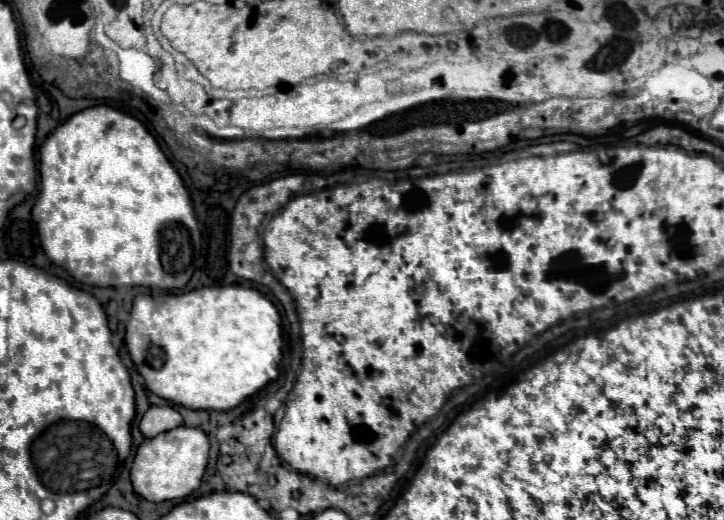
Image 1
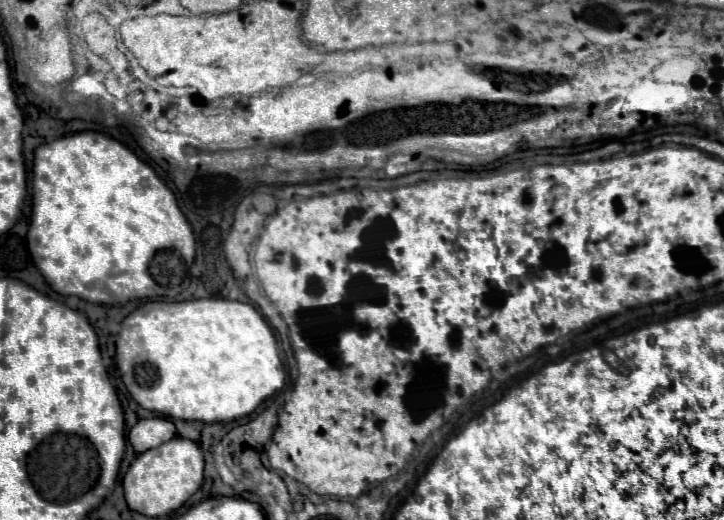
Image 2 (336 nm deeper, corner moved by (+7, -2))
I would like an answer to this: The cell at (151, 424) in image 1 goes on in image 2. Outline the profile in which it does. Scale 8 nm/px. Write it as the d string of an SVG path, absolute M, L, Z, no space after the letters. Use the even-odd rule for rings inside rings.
M140 419L128 433L128 441L136 449L136 453L154 449L166 441L176 437L176 427L168 419Z

